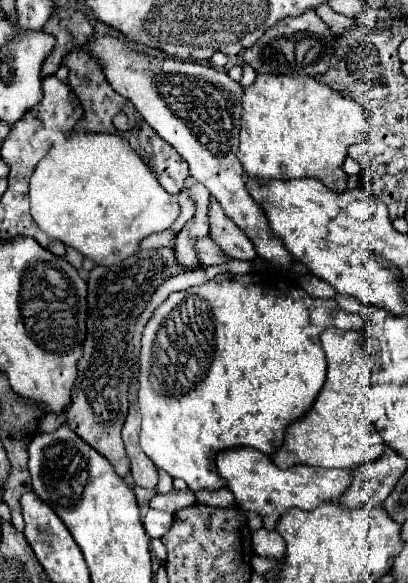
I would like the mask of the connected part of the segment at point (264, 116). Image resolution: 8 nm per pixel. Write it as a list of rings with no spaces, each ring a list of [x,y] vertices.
[[[257,74],[255,82],[243,90],[243,116],[241,116],[241,138],[237,158],[243,170],[251,178],[259,180],[291,180],[291,178],[317,178],[335,192],[345,192],[347,174],[341,170],[347,148],[365,140],[369,132],[369,122],[359,102],[341,96],[327,84],[321,84],[313,76],[283,76],[283,74]]]

